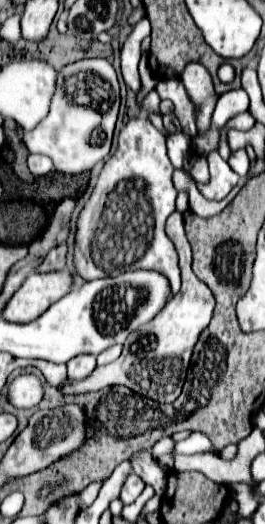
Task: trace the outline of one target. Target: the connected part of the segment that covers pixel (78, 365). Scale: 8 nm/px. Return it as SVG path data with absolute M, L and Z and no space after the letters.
M80 354L78 358L70 358L70 362L66 362L66 368L68 368L68 378L80 380L86 378L96 368L96 358L90 354Z

